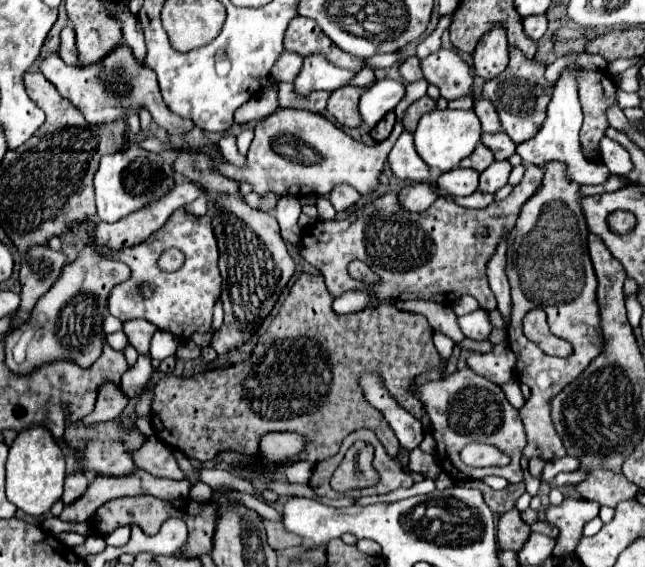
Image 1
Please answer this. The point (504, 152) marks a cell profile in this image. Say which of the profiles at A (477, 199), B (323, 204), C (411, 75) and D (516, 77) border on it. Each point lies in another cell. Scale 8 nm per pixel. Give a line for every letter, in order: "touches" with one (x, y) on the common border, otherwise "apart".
A: apart
B: apart
C: apart
D: touches (509, 136)

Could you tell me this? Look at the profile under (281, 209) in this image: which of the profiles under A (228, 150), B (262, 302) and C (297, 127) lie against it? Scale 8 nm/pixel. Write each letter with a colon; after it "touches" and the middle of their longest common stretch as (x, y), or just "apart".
A: apart
B: touches (278, 226)
C: touches (288, 195)

